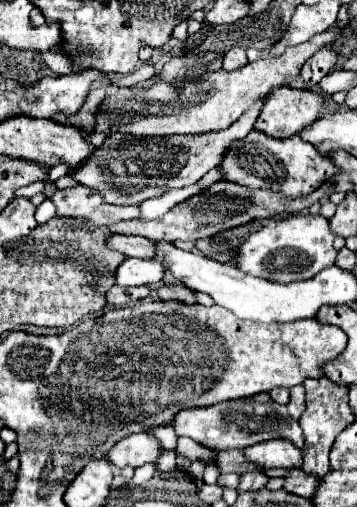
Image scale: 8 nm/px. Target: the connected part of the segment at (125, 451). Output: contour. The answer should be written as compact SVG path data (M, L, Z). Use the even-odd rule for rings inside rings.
M142 431L116 441L114 447L108 451L108 459L120 469L124 469L126 465L140 467L144 463L152 463L158 451L160 443Z

